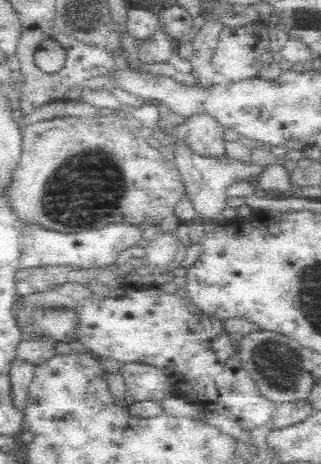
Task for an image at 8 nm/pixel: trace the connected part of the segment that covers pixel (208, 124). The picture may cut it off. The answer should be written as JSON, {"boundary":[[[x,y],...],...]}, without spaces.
{"boundary":[[[193,116],[192,118],[188,118],[186,124],[182,126],[173,125],[173,129],[167,129],[166,132],[170,132],[171,130],[173,130],[174,133],[178,133],[180,137],[184,135],[186,140],[192,145],[192,150],[198,154],[199,158],[205,156],[223,156],[226,154],[224,143],[230,135],[209,116]]]}

